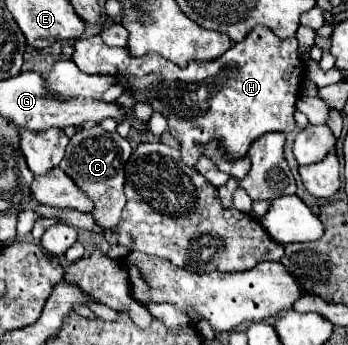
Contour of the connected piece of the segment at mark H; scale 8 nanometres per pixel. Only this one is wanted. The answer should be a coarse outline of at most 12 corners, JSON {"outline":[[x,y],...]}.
{"outline":[[256,25],[184,69],[78,39],[84,73],[116,75],[168,117],[190,167],[214,137],[244,157],[296,127],[296,37]]}

